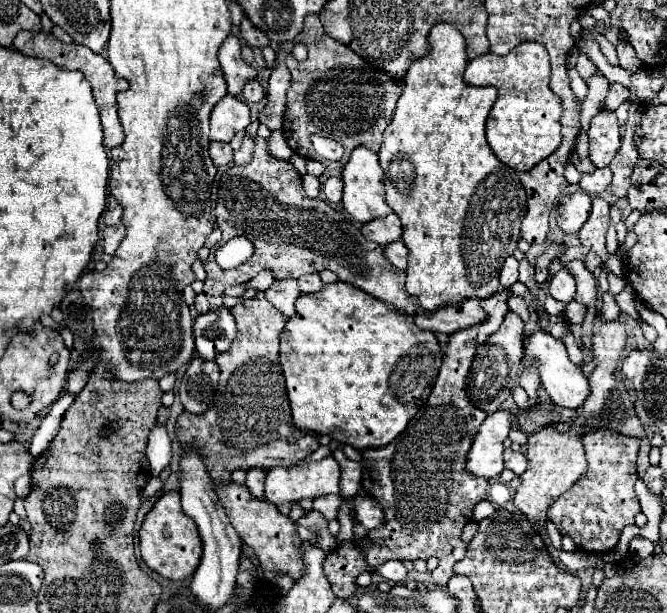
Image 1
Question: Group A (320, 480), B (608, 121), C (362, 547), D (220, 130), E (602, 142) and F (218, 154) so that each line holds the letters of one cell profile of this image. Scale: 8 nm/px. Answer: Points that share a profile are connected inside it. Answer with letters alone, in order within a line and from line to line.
A
B E
C
D
F

